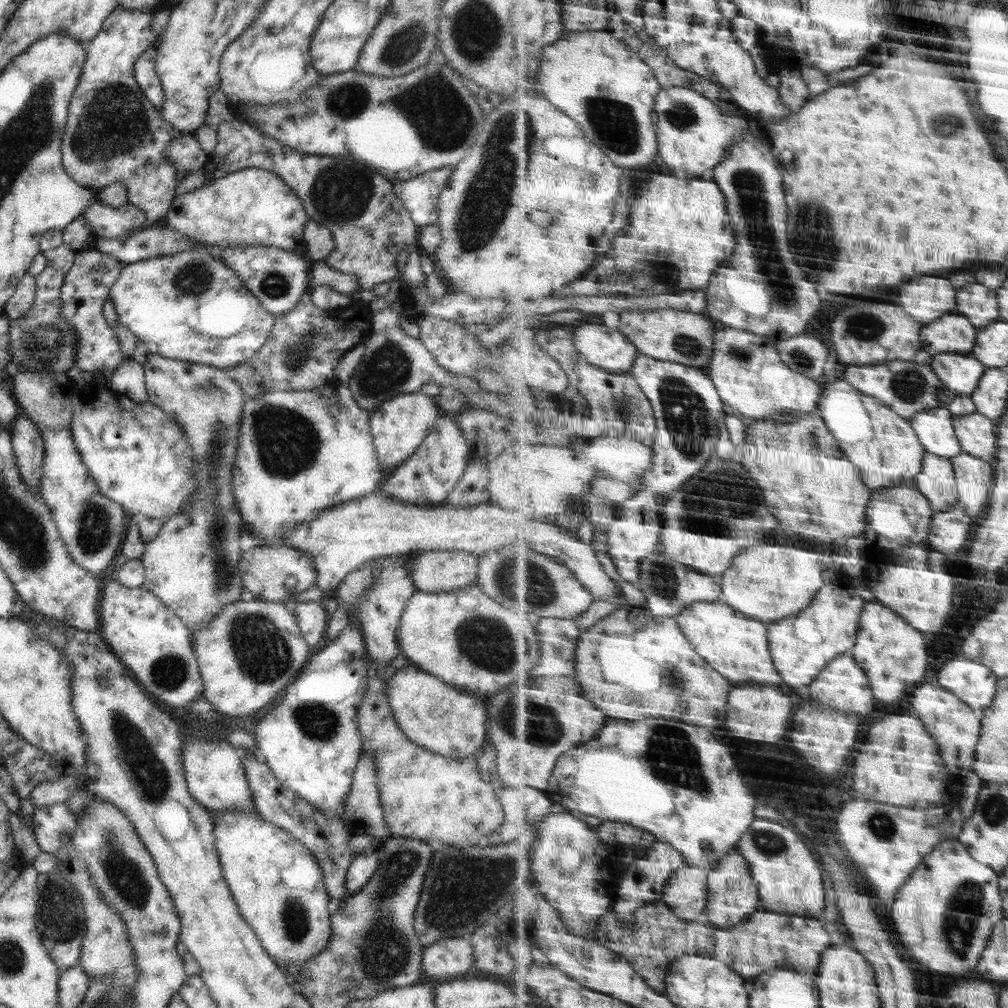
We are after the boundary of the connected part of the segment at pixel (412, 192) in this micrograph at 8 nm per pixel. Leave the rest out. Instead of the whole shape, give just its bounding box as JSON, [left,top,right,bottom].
[394,167,453,226]

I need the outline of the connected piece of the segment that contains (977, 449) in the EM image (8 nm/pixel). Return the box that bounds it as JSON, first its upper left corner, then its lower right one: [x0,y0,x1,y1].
[955,411,999,466]

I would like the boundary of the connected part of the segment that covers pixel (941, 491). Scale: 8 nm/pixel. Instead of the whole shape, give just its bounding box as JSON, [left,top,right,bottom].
[918,453,960,514]

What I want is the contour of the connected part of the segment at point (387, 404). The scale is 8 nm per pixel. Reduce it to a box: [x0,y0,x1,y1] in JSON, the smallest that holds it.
[370,391,441,474]

